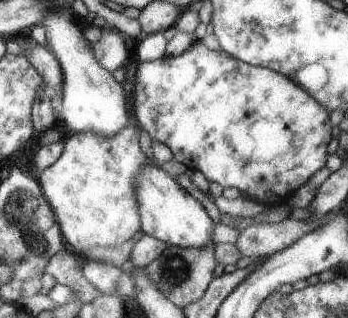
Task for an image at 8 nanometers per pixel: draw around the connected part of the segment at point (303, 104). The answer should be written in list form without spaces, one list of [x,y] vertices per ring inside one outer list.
[[[196,40],[181,56],[165,55],[163,58],[154,61],[139,61],[135,65],[132,73],[134,81],[134,119],[136,126],[148,133],[152,141],[158,141],[165,144],[174,155],[174,160],[184,163],[190,167],[190,170],[201,172],[209,182],[218,183],[223,188],[237,188],[241,195],[250,198],[255,202],[264,204],[273,204],[276,206],[280,192],[282,194],[292,194],[296,192],[302,184],[306,184],[328,160],[328,142],[332,138],[332,124],[330,124],[330,114],[320,102],[308,94],[300,85],[296,84],[290,77],[286,77],[280,72],[265,67],[254,67],[244,61],[235,60],[223,51],[214,51],[208,49],[202,41]]]

